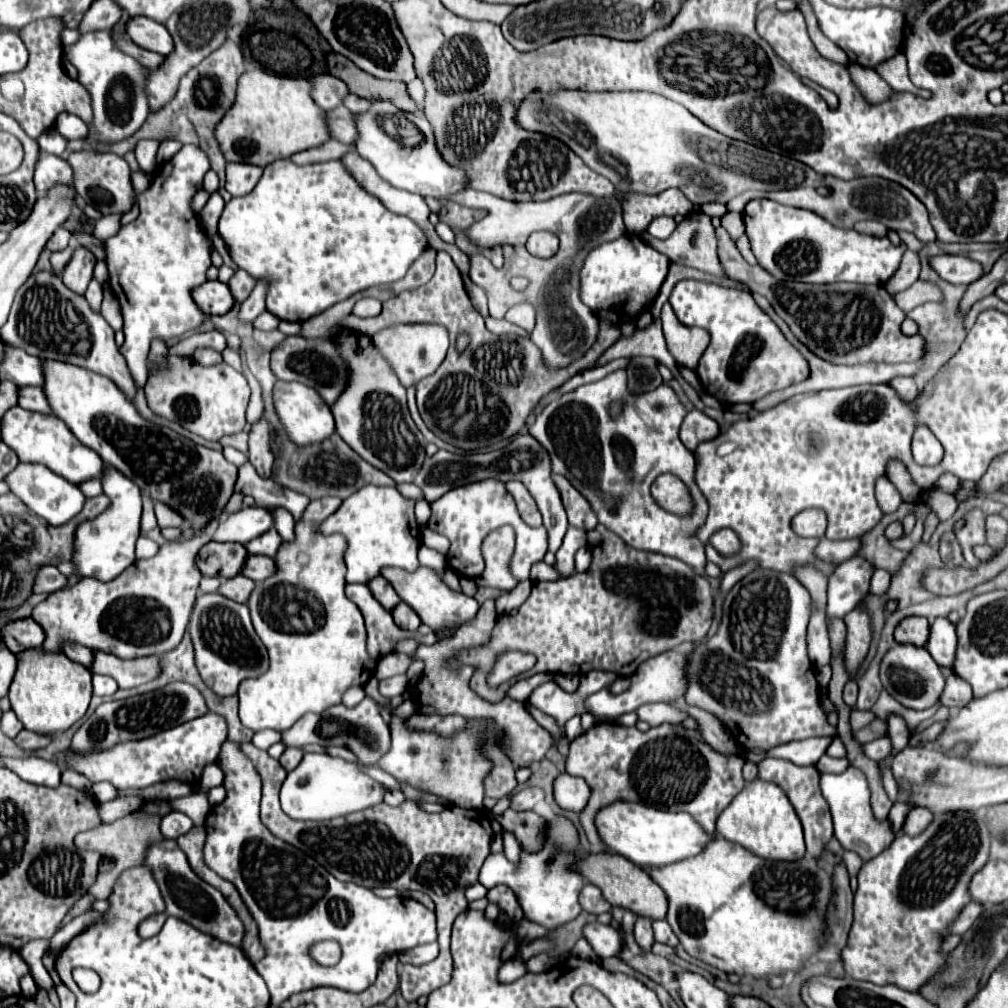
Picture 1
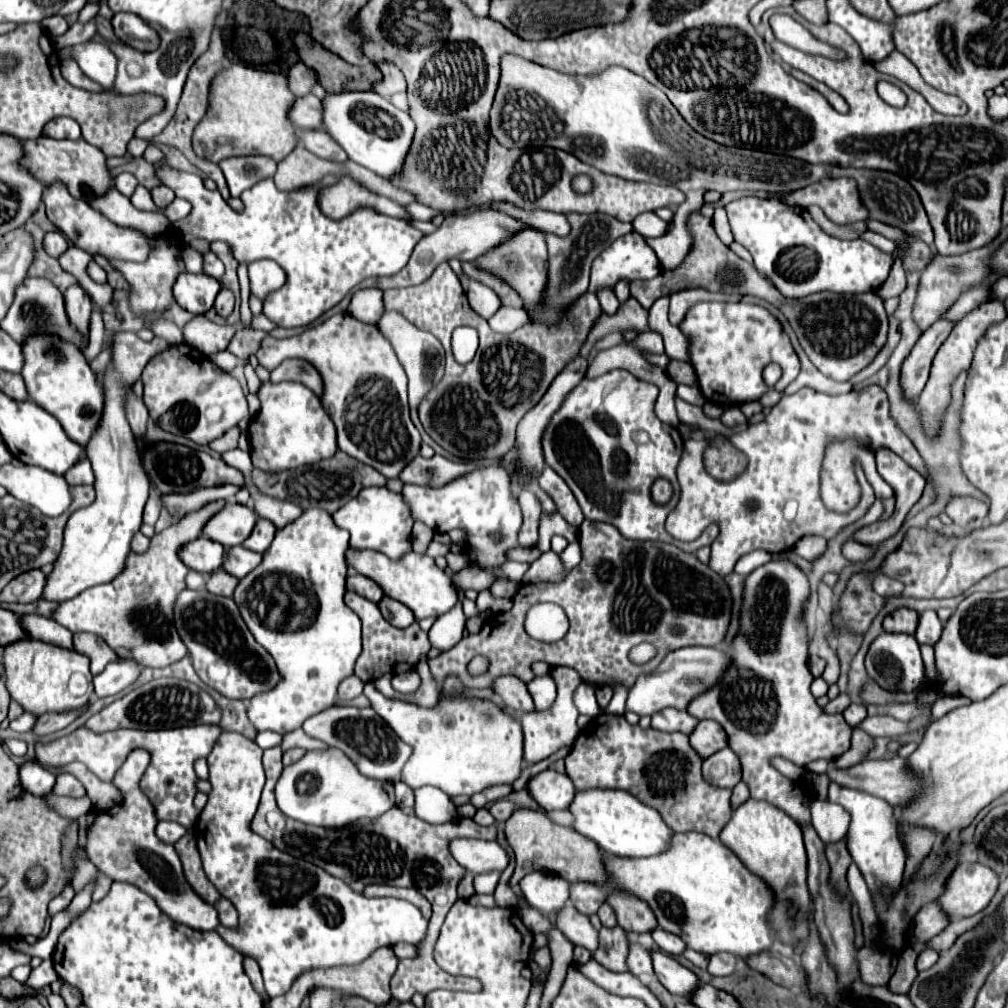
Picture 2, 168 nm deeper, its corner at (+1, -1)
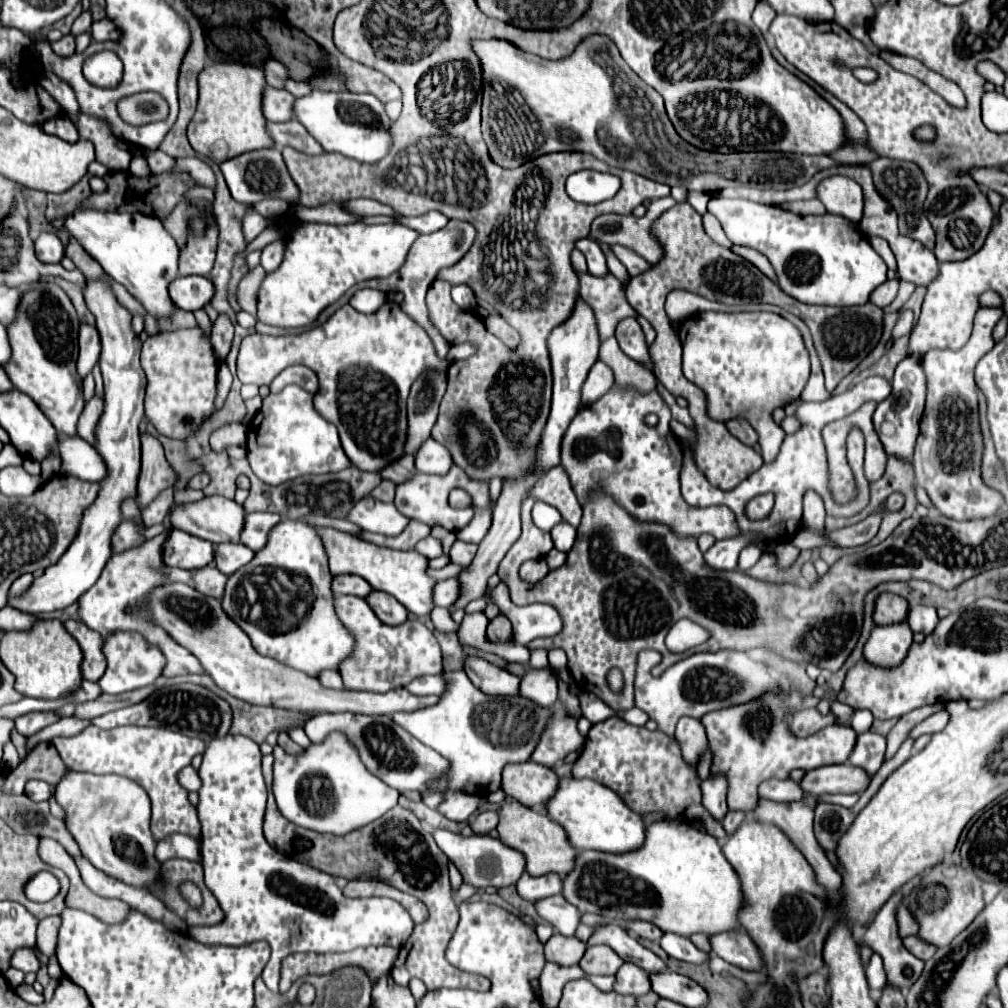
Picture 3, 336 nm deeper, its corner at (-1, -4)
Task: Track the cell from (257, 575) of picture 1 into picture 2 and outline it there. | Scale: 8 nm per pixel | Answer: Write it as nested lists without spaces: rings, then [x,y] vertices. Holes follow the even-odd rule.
[[[237,545],[237,547],[229,547],[227,549],[223,569],[227,573],[231,573],[233,577],[241,579],[243,575],[247,575],[247,571],[251,571],[253,567],[257,567],[259,563],[261,563],[261,555],[259,553],[249,551],[249,549]]]

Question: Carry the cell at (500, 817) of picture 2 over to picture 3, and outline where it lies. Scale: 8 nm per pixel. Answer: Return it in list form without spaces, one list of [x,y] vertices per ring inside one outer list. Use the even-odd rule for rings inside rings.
[[[495,810],[481,812],[481,814],[473,820],[473,832],[475,832],[475,834],[491,832],[491,830],[497,828],[497,822],[499,822],[499,812],[495,812]]]

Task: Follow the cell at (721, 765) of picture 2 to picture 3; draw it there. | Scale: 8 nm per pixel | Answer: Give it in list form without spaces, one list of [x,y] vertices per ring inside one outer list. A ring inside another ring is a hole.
[[[709,774],[709,778],[705,778],[701,782],[701,790],[703,790],[703,806],[711,812],[713,818],[723,820],[723,816],[727,814],[727,776],[725,774]]]

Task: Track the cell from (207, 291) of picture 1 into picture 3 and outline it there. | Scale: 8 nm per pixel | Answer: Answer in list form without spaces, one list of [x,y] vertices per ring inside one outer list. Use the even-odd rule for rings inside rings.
[[[179,276],[169,286],[173,304],[181,310],[195,312],[205,308],[215,294],[215,286],[205,276]]]

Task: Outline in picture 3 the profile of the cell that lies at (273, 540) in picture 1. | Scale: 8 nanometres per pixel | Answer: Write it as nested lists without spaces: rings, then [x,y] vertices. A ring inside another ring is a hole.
[[[253,512],[247,514],[245,518],[245,528],[241,532],[241,544],[249,546],[253,552],[259,552],[265,548],[269,532],[275,524],[279,524],[281,516],[279,514],[269,514],[269,512]]]

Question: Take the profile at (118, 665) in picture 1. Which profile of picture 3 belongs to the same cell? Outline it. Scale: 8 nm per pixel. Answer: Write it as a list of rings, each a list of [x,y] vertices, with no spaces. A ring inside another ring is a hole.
[[[67,620],[65,628],[79,642],[83,650],[83,664],[81,664],[83,678],[97,682],[103,676],[107,666],[105,654],[103,654],[103,638],[95,630],[83,626],[83,622],[79,620]]]

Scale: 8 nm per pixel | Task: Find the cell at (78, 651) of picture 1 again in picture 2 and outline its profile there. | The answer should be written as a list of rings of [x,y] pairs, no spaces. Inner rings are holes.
[[[23,615],[21,627],[33,639],[41,639],[45,643],[53,643],[65,649],[73,649],[73,633],[61,627],[55,619],[47,619],[41,615]]]

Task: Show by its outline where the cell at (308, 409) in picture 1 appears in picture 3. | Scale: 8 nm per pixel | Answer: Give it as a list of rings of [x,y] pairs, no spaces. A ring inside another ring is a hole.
[[[295,384],[263,398],[261,410],[247,426],[247,458],[255,476],[271,486],[303,474],[339,472],[351,464],[341,448],[335,426],[317,414],[313,396]]]

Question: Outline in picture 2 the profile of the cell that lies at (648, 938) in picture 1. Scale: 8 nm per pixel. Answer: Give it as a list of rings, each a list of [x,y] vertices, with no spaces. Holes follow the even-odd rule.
[[[633,941],[629,947],[629,955],[627,955],[627,969],[631,975],[635,977],[643,977],[643,975],[653,975],[653,965],[649,959],[649,947]]]

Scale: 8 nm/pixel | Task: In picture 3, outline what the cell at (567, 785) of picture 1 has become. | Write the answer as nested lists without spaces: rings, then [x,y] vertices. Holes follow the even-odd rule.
[[[523,762],[523,764],[513,764],[503,770],[503,790],[507,796],[515,798],[523,806],[529,808],[543,808],[549,798],[555,796],[559,786],[559,776],[535,762]]]

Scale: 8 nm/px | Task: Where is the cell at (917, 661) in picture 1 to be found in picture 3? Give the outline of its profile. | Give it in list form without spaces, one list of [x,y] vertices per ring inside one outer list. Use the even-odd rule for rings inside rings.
[[[907,624],[875,626],[865,644],[865,660],[879,668],[901,666],[913,644],[913,632]]]

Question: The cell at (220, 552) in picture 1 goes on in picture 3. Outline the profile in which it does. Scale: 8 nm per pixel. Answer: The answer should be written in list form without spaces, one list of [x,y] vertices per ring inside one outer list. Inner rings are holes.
[[[171,530],[163,546],[163,560],[167,566],[199,570],[211,564],[213,558],[215,558],[215,548],[211,542],[193,538],[191,534],[181,532],[181,530]]]

